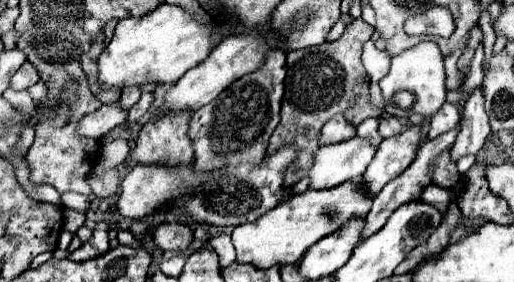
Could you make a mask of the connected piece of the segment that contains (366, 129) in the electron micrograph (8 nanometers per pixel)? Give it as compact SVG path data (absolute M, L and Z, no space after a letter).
M366 119L366 121L362 121L362 123L356 127L356 131L358 131L360 137L372 139L374 145L378 145L378 143L382 141L382 137L380 137L380 133L378 133L378 119Z

